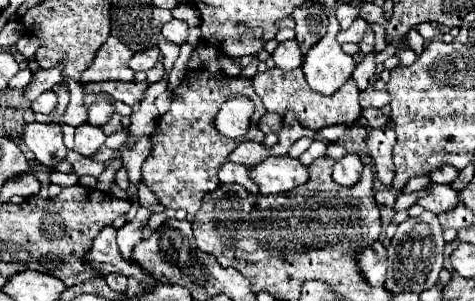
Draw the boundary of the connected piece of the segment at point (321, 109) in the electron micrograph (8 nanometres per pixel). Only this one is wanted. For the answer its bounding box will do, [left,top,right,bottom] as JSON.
[252,67,362,129]

